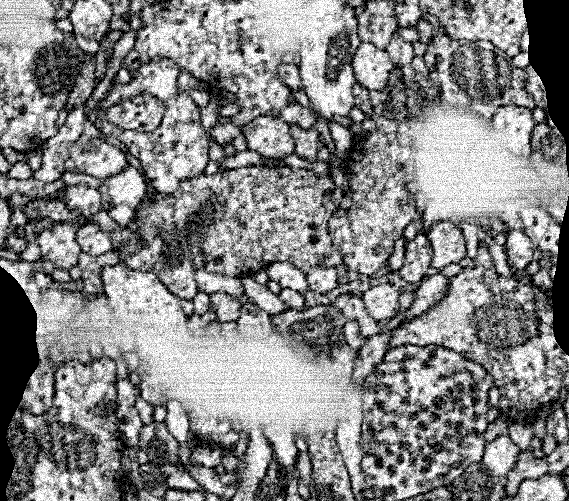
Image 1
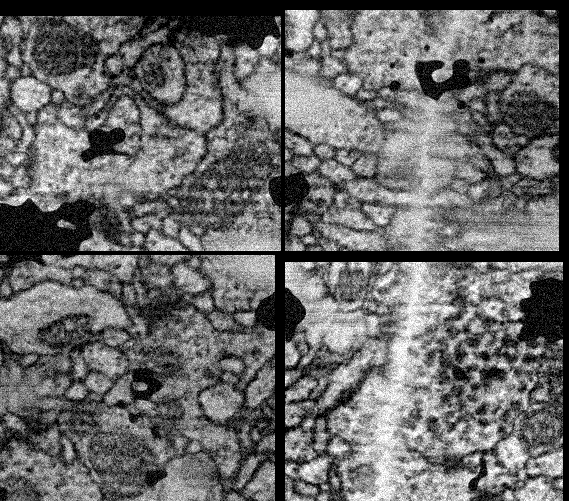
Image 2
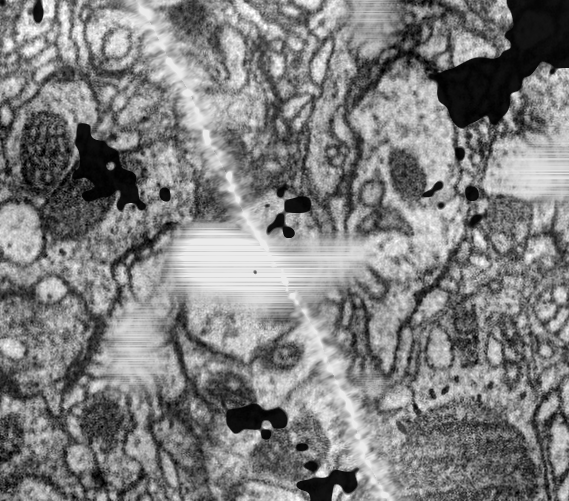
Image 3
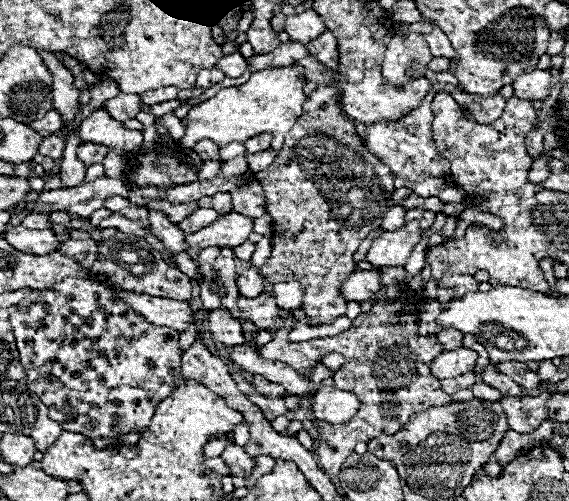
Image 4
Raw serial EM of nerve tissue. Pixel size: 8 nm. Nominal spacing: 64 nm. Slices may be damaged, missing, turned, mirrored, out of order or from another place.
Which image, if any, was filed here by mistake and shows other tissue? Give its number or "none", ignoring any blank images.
3

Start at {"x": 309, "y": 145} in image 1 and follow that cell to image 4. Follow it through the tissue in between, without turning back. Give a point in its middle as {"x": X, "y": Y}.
{"x": 363, "y": 284}

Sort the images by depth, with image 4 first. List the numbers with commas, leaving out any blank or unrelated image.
4, 2, 1

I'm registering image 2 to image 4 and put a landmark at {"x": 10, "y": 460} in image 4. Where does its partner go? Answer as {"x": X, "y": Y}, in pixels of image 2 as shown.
{"x": 550, "y": 479}

